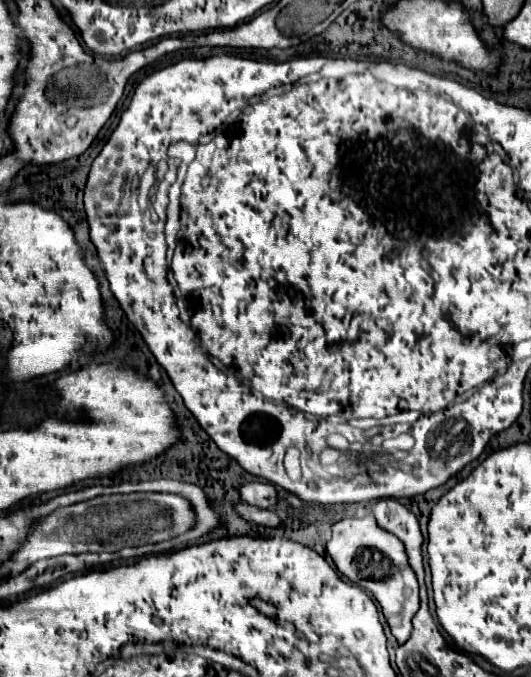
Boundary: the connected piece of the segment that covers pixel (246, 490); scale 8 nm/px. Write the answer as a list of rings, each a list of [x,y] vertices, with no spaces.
[[[260,481],[244,483],[242,487],[238,487],[238,493],[244,503],[250,503],[262,509],[270,509],[276,503],[276,491],[268,483],[260,483]]]

